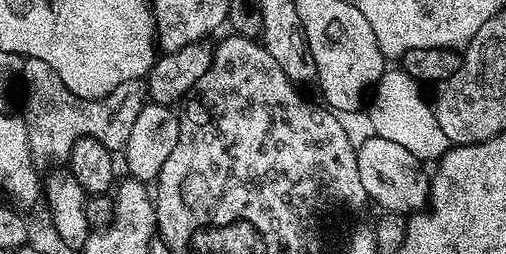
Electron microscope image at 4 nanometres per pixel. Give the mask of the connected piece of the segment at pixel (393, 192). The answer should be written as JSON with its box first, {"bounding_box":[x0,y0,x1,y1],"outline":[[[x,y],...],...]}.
{"bounding_box":[356,136,430,215],"outline":[[[370,136],[365,143],[356,147],[359,164],[359,180],[363,180],[366,199],[385,212],[412,215],[426,209],[429,200],[430,175],[425,174],[422,159],[417,158],[407,148],[391,140]]]}

